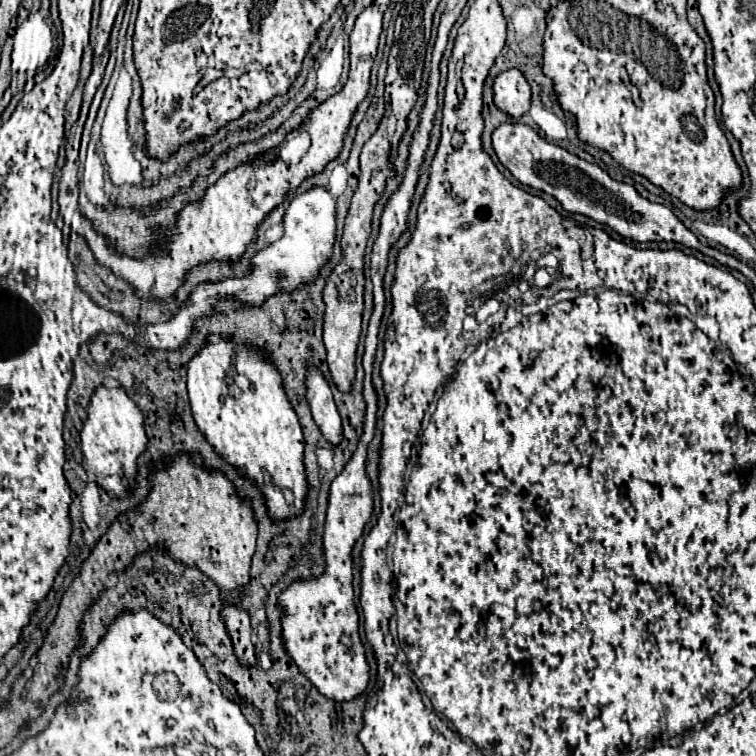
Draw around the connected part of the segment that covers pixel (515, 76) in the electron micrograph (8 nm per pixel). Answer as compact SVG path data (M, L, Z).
M506 70L494 80L494 102L512 118L520 118L530 110L532 90L520 70Z

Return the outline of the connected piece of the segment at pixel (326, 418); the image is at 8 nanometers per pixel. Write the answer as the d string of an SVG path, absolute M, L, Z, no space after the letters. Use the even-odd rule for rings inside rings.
M320 370L308 372L308 404L312 408L314 422L318 424L322 436L332 444L338 446L342 442L342 418L336 410L332 390Z

